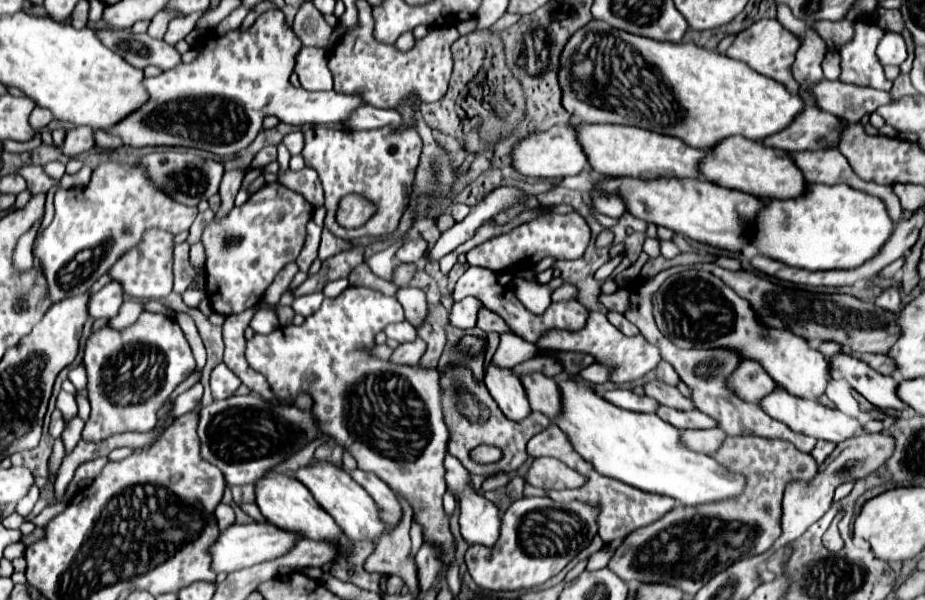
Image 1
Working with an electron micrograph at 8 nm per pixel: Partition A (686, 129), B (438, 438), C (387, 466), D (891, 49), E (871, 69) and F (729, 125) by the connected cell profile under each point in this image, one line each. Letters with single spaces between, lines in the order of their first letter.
A F
B C
D
E

